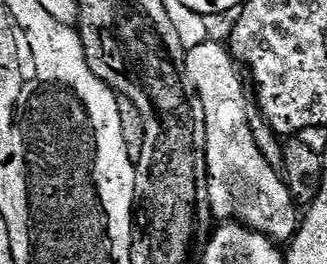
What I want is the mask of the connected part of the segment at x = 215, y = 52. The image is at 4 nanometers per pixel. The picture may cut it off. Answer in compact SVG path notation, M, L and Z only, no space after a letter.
M209 39L187 50L184 62L186 75L198 91L198 99L202 99L202 111L206 111L208 202L213 218L224 223L233 221L246 225L277 243L291 242L298 228L298 206L283 176L270 167L266 159L262 159L262 151L258 151L258 143L254 143L254 135L246 119L250 97L244 94L241 70L229 46Z

